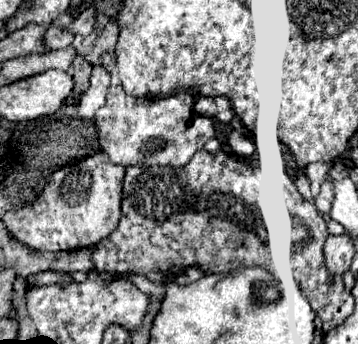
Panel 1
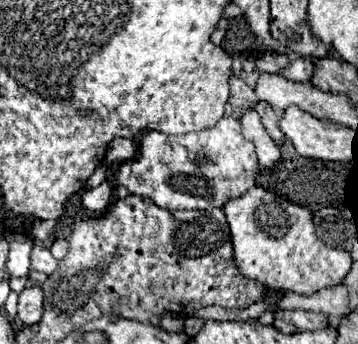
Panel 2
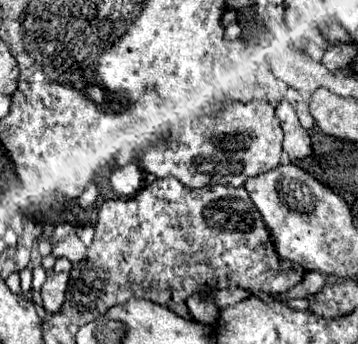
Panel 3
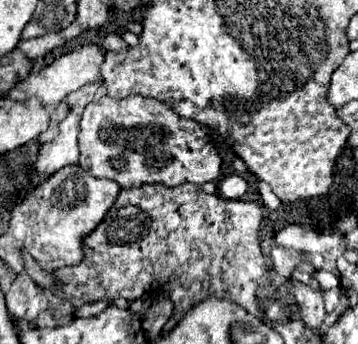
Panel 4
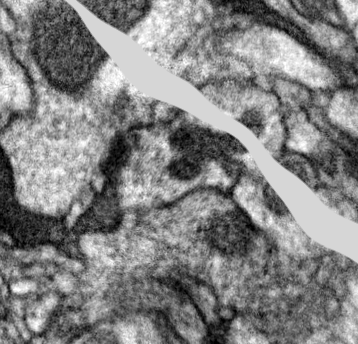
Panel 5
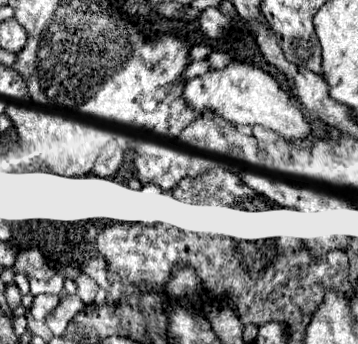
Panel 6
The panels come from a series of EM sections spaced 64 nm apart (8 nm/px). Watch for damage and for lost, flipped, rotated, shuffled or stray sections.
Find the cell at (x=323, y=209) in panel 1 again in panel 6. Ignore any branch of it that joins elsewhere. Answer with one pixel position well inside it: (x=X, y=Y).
(x=87, y=290)

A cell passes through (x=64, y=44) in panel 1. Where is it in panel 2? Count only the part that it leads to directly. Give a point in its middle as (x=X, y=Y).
(x=300, y=70)

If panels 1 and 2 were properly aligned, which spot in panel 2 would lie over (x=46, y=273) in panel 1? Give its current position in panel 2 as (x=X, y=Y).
(x=306, y=315)

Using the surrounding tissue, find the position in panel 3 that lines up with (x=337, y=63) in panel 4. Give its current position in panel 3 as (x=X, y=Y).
(x=15, y=55)

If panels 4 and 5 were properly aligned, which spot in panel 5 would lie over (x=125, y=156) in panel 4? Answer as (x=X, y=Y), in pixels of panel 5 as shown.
(x=224, y=162)

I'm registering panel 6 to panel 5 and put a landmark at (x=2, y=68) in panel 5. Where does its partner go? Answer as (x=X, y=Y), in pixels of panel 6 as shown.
(x=2, y=82)

